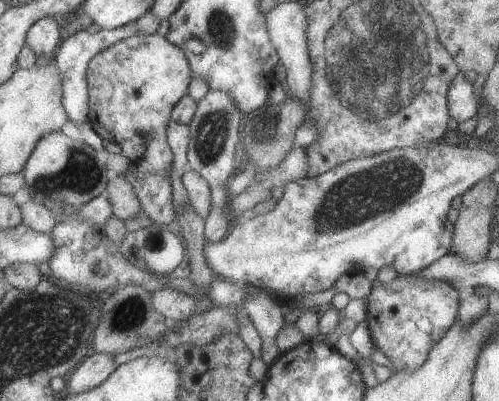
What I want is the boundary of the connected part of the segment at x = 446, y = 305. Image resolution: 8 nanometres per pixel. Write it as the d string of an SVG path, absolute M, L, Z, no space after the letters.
M399 275L392 282L376 284L366 299L367 316L374 344L389 358L393 372L414 372L426 364L430 350L459 320L460 291L441 280Z

